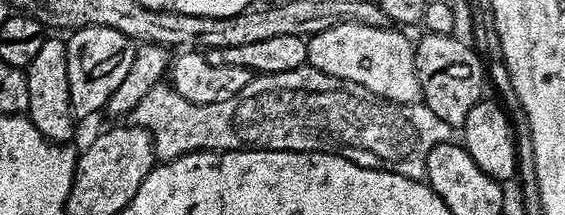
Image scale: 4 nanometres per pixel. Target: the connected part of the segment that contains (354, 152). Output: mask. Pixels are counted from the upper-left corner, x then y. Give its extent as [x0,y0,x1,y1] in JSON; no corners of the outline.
[146,66,453,182]

